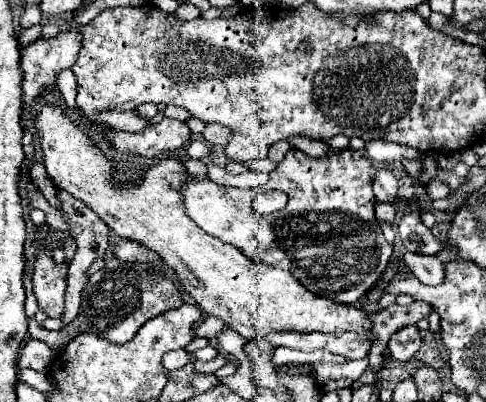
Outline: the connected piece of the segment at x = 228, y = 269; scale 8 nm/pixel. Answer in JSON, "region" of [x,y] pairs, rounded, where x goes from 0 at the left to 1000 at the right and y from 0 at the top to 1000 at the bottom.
{"region":[[[97,261],[80,291],[76,291],[76,321],[80,321],[80,356],[88,376],[88,405],[113,460],[150,490],[175,500],[245,590],[282,600],[311,624],[319,624],[352,669],[360,669],[364,689],[372,694],[377,719],[401,744],[401,754],[438,789],[459,794],[479,823],[488,823],[504,843],[529,843],[549,828],[685,828],[702,833],[710,823],[735,828],[751,838],[755,848],[772,848],[772,833],[763,828],[763,799],[747,769],[735,769],[726,759],[706,759],[677,749],[669,739],[656,739],[640,729],[632,714],[623,714],[599,679],[586,679],[578,669],[525,654],[508,634],[500,634],[492,619],[484,619],[471,604],[459,604],[430,580],[422,580],[385,530],[381,510],[372,500],[372,460],[389,450],[389,430],[381,410],[364,396],[335,396],[311,420],[298,425],[298,440],[270,465],[253,465],[249,455],[237,455],[228,445],[233,400],[216,396],[195,361],[187,356],[187,341],[175,321],[154,311],[121,266]]]}

